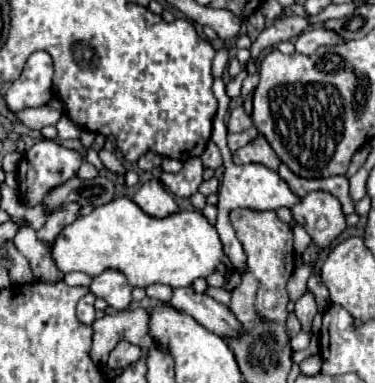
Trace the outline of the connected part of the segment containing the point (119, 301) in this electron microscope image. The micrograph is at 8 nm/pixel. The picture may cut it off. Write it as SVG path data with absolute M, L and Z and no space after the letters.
M105 270L99 276L93 276L89 288L95 296L101 296L115 310L125 310L131 302L131 286L125 274L119 270Z

